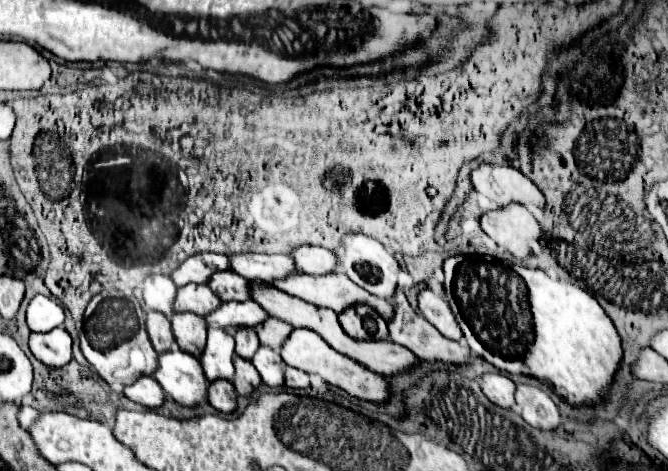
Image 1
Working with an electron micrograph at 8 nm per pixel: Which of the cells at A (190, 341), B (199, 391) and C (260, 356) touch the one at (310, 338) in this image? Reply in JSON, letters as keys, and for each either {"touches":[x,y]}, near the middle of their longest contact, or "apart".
{"A":"apart","B":"apart","C":{"touches":[281,357]}}

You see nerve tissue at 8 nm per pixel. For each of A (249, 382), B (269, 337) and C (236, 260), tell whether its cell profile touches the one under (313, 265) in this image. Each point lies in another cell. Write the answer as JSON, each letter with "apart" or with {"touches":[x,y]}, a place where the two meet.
{"A":"apart","B":"apart","C":{"touches":[292,261]}}

